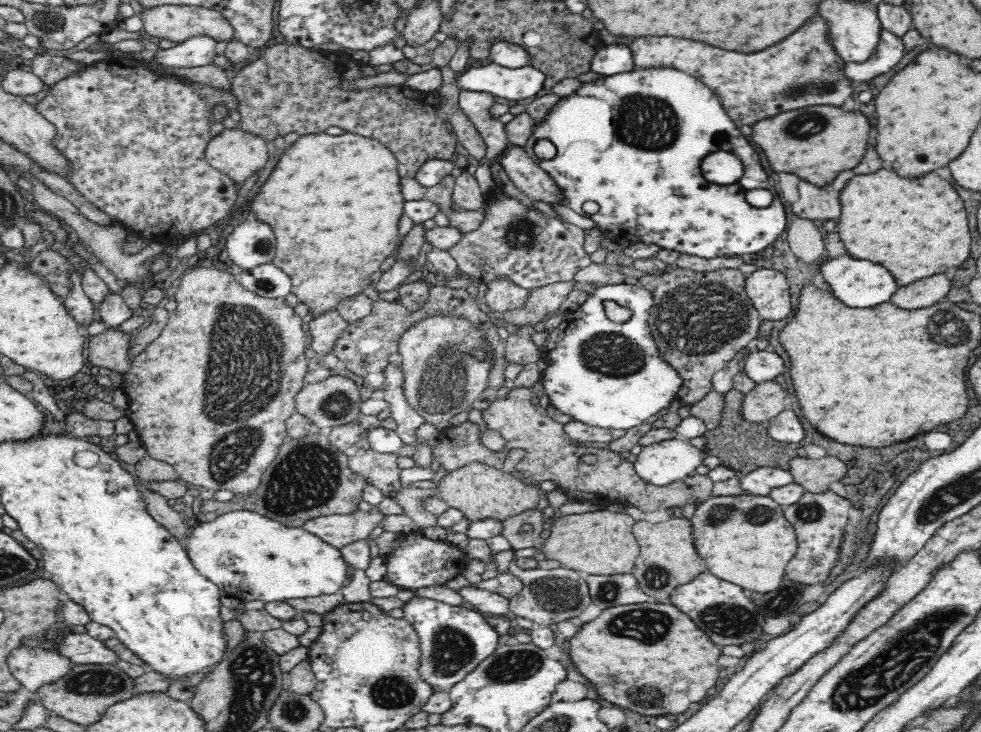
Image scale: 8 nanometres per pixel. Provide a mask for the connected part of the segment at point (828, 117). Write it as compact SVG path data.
M830 105L782 112L752 126L752 140L764 150L772 170L777 173L794 172L801 180L820 187L830 184L838 172L852 170L860 164L866 152L868 134L870 124L866 116Z

